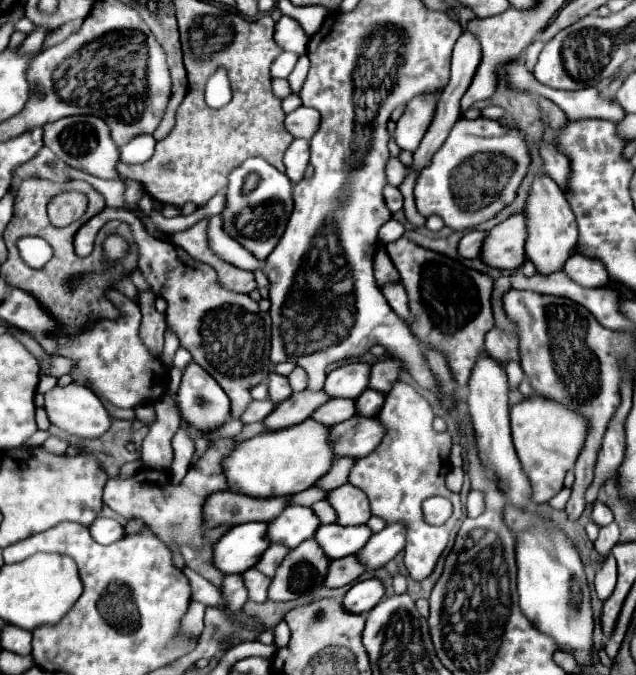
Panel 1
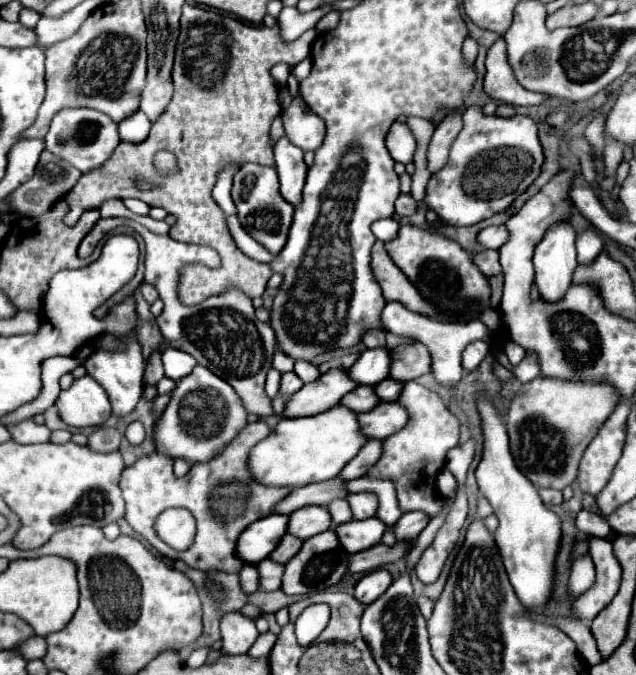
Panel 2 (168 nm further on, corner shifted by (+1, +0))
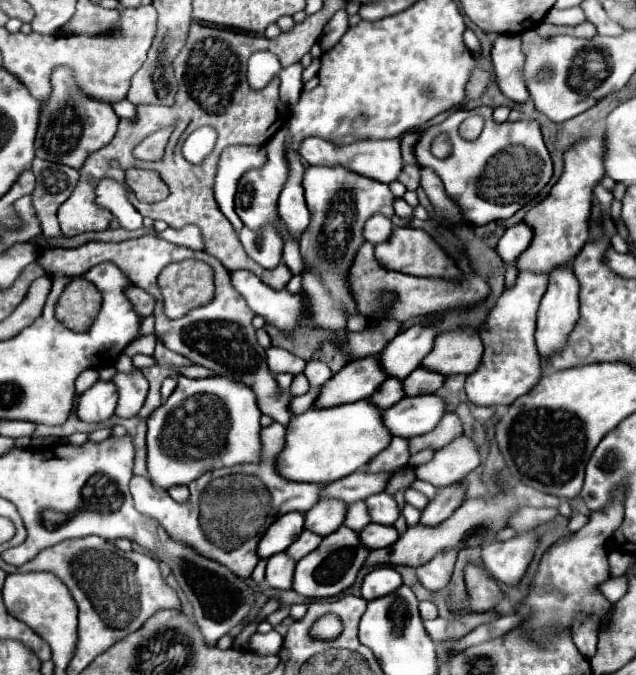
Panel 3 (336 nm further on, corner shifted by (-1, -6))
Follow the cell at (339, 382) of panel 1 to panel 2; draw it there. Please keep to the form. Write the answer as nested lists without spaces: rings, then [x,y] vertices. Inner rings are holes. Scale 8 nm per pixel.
[[[367,349],[361,357],[347,369],[347,375],[357,385],[377,385],[387,379],[389,351],[387,349]]]

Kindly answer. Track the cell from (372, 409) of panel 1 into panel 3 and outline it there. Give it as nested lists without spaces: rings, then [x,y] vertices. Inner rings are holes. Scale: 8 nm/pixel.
[[[417,367],[405,381],[405,393],[411,395],[423,395],[423,393],[435,393],[443,387],[445,375],[427,367]]]

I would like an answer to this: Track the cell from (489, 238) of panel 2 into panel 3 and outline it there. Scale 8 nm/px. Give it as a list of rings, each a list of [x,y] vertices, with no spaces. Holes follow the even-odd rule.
[[[521,221],[509,227],[497,245],[497,253],[503,259],[503,263],[515,263],[517,257],[531,245],[531,239],[533,239],[533,229],[529,227],[529,223]]]

